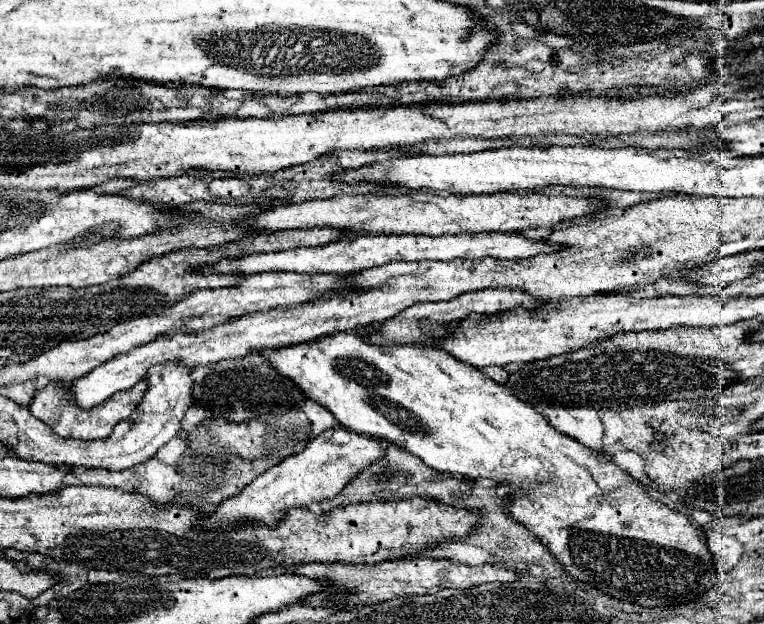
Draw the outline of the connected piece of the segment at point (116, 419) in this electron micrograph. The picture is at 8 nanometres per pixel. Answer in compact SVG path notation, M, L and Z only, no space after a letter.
M48 383L46 387L42 387L40 391L36 391L30 411L32 415L36 415L38 419L42 419L46 425L50 425L58 435L62 437L72 437L72 439L104 439L108 435L112 435L112 429L130 417L130 413L136 409L136 403L142 401L144 391L148 389L148 383L136 383L136 387L128 389L128 391L118 391L116 395L112 395L112 399L104 401L100 407L92 407L92 411L80 411L78 407L72 407L72 403L68 403L64 399L64 387L68 387L68 383Z

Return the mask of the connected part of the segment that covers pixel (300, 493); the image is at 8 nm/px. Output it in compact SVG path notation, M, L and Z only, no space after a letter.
M336 425L318 437L312 437L308 445L272 469L264 471L250 483L240 495L226 499L208 519L204 519L206 529L234 529L242 527L242 521L264 521L270 527L276 525L278 519L284 517L286 509L292 507L308 507L310 503L336 497L364 467L382 459L386 447L382 439L360 435L348 431L342 425Z

